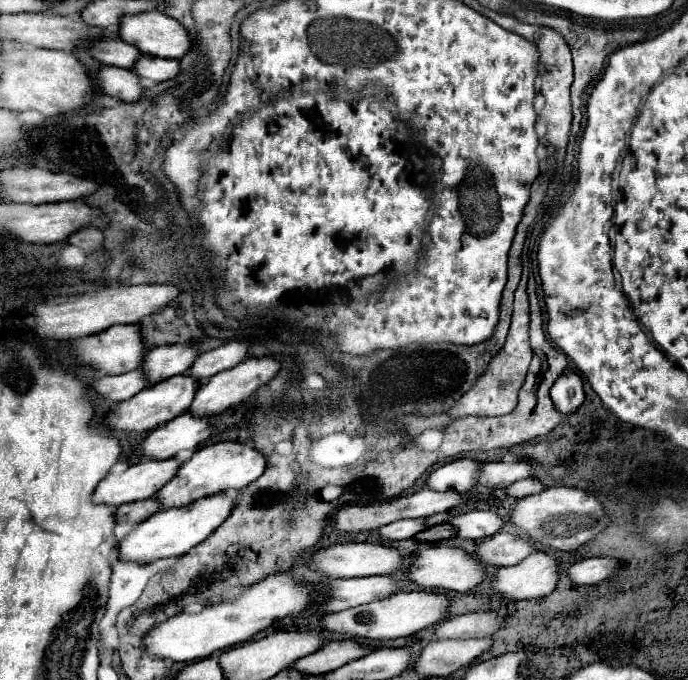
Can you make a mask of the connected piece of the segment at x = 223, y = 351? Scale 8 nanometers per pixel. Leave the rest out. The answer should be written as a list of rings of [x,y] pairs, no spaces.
[[[228,341],[228,343],[216,347],[212,351],[202,353],[194,361],[190,375],[200,379],[200,381],[206,381],[208,377],[212,377],[220,371],[236,367],[240,361],[244,361],[248,357],[248,351],[250,351],[248,341]]]

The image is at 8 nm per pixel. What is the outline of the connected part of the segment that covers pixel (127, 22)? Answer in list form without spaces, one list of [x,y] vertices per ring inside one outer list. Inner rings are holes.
[[[160,11],[124,17],[120,37],[142,53],[162,59],[182,59],[194,45],[186,27]]]

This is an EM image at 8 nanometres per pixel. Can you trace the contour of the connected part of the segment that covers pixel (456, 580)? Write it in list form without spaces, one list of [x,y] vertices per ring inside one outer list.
[[[430,547],[430,549],[424,549],[422,553],[418,553],[416,561],[412,563],[412,567],[408,571],[408,577],[424,589],[438,587],[438,589],[446,589],[446,591],[468,593],[486,579],[486,565],[460,547]]]

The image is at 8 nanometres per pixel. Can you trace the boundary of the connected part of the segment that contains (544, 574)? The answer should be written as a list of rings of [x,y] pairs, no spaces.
[[[536,551],[514,567],[500,567],[494,577],[494,591],[510,599],[540,599],[556,589],[558,579],[558,559]]]

